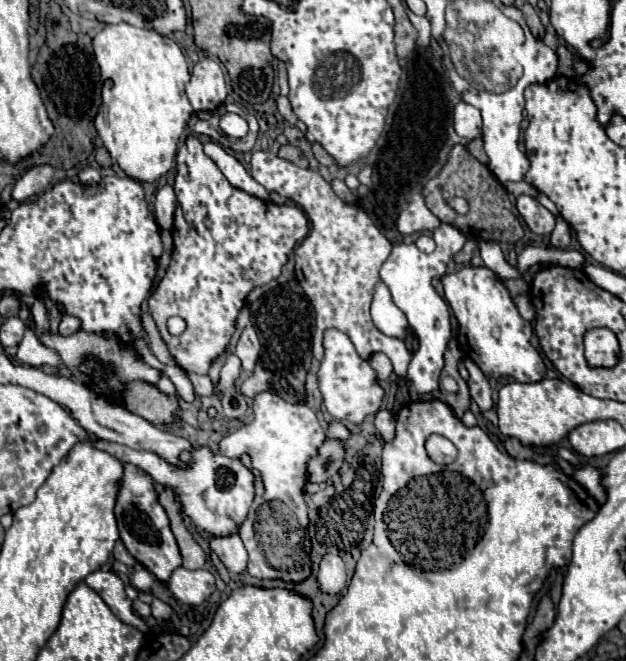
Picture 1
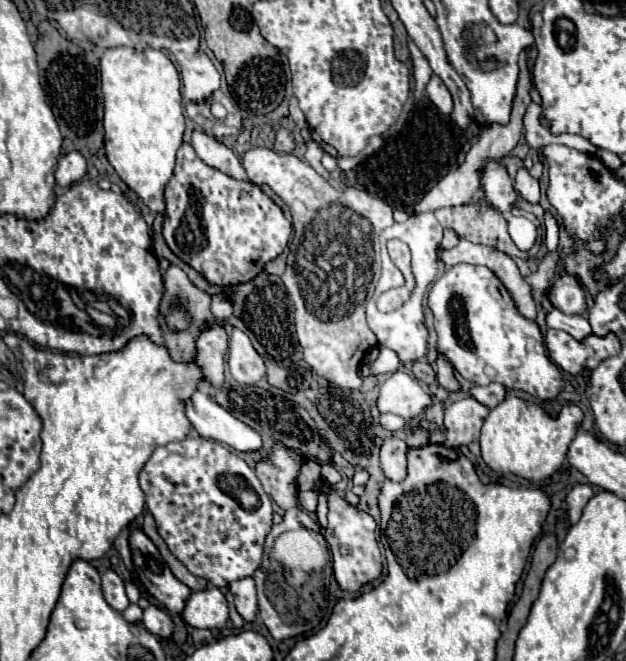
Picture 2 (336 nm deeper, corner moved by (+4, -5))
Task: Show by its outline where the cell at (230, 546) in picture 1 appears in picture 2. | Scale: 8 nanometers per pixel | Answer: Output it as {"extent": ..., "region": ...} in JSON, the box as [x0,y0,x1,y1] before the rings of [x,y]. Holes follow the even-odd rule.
{"extent":[230,579,258,621],"region":[[[240,579],[230,585],[230,591],[234,595],[236,611],[242,615],[244,621],[256,621],[258,615],[258,603],[256,603],[256,587],[254,579]]]}

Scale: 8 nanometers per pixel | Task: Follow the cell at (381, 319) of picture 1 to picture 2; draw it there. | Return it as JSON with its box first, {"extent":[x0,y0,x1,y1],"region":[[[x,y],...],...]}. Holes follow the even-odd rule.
{"extent":[362,349,400,377],"region":[[[380,349],[380,357],[372,363],[372,367],[362,367],[364,377],[380,377],[390,375],[400,369],[400,359],[392,349]]]}

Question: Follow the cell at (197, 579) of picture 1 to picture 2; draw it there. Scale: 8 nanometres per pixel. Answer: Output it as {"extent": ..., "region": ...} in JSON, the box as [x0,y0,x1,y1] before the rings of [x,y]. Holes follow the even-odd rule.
{"extent":[184,587,228,629],"region":[[[218,587],[196,591],[186,601],[184,621],[196,629],[222,629],[228,621],[228,603]]]}

